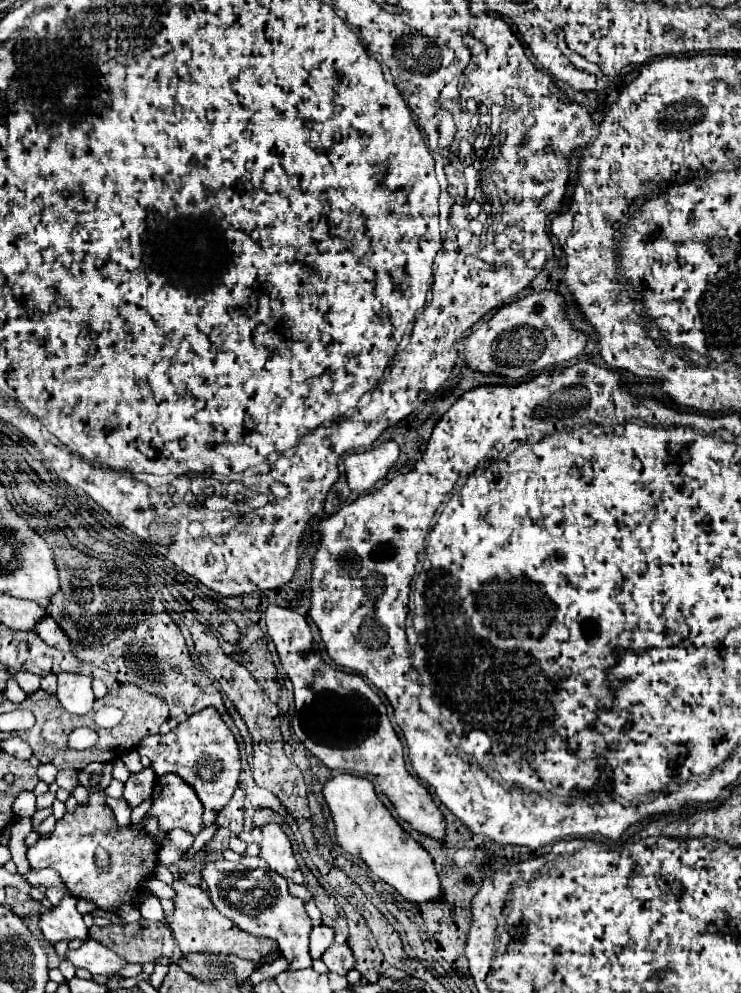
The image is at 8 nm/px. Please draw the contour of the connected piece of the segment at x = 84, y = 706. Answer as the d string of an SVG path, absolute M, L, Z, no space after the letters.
M62 672L58 674L58 700L60 704L72 712L72 714L86 714L92 710L94 694L90 686L92 678L82 676L82 674L72 674L72 672Z

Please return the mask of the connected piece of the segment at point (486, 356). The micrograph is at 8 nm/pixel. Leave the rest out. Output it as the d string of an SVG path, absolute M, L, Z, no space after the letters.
M540 290L504 304L490 320L478 324L476 330L462 340L462 350L466 350L466 362L470 368L518 380L532 370L542 370L576 358L584 352L586 344L588 334L580 332L568 320L564 296L556 290Z

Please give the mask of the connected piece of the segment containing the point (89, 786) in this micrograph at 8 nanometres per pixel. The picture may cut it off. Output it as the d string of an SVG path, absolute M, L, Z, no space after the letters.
M88 764L84 770L78 772L78 780L86 790L104 790L112 780L112 764Z

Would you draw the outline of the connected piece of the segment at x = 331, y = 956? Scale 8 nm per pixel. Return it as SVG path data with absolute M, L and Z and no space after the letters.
M332 944L324 954L322 954L322 960L326 962L328 970L330 972L338 972L338 974L346 974L354 968L354 956L352 956L352 950L346 946L346 944Z

